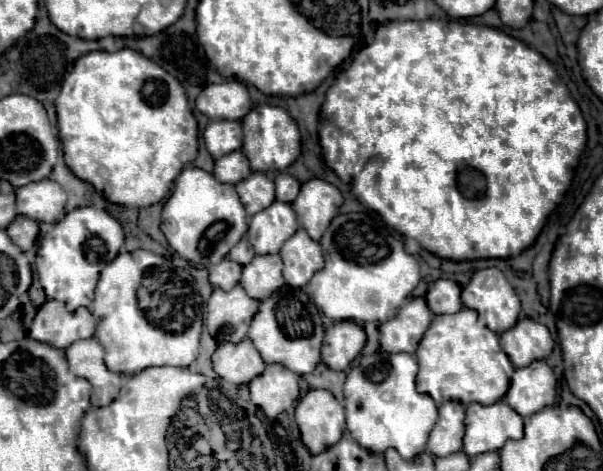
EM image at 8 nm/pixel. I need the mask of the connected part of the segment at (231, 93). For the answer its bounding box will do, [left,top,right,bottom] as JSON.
[196,81,250,119]

